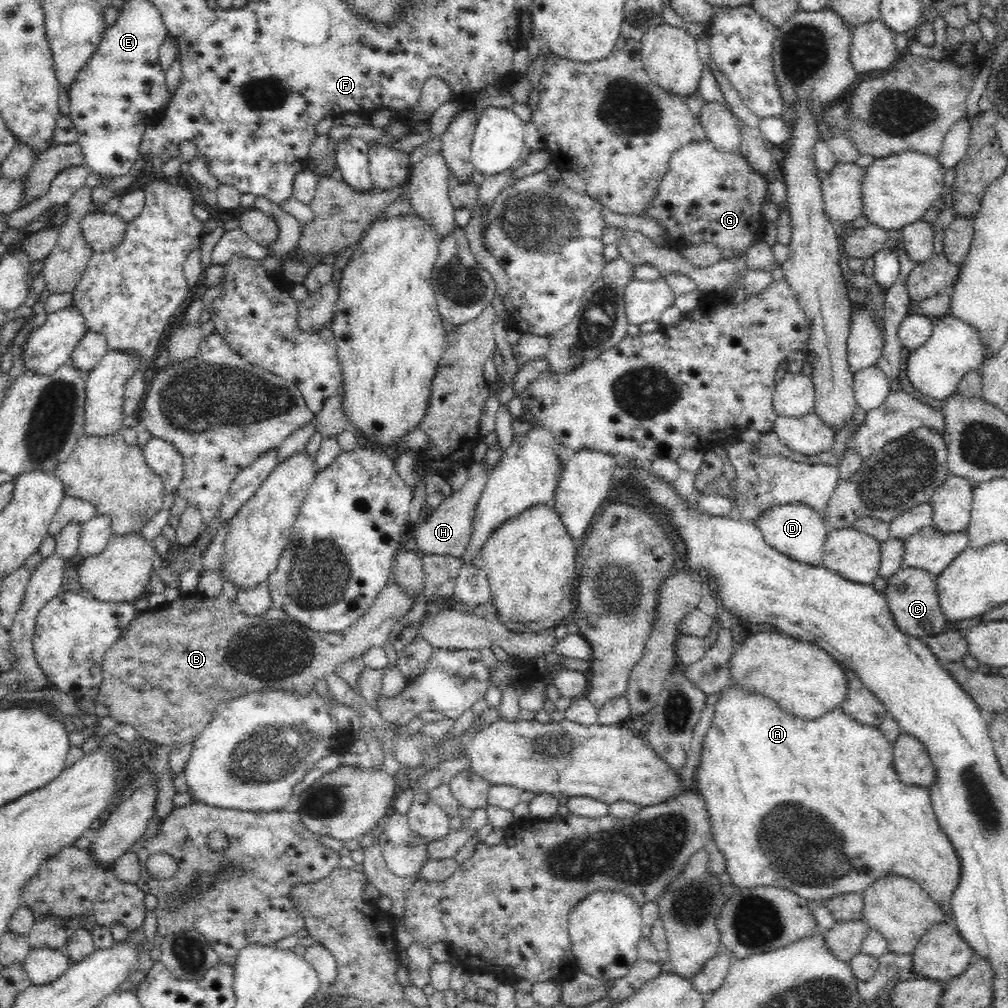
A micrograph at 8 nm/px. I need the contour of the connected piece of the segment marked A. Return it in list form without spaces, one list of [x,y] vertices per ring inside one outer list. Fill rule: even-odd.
[[[730,677],[729,683],[719,692],[712,708],[712,720],[703,737],[702,747],[699,752],[700,761],[697,765],[696,782],[698,791],[705,797],[711,822],[713,840],[718,843],[718,849],[726,858],[726,872],[732,875],[732,883],[747,889],[756,887],[776,887],[789,890],[807,900],[822,901],[837,894],[863,892],[865,888],[876,882],[884,874],[900,874],[918,882],[920,887],[930,893],[930,898],[942,905],[946,911],[946,918],[951,921],[951,906],[949,900],[952,891],[958,886],[960,880],[960,861],[946,834],[939,828],[936,821],[929,789],[923,786],[904,784],[893,767],[892,745],[878,727],[858,722],[844,713],[841,707],[829,710],[820,718],[806,720],[792,713],[786,713],[776,700],[756,693],[746,687],[740,687]]]

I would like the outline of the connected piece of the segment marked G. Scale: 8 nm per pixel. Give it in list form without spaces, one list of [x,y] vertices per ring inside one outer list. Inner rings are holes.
[[[708,137],[704,140],[694,140],[685,144],[672,153],[668,172],[660,180],[658,194],[652,200],[652,208],[643,216],[657,220],[664,230],[669,233],[669,245],[672,248],[683,248],[692,243],[702,241],[712,242],[724,253],[724,258],[734,255],[744,255],[755,235],[761,233],[764,219],[761,215],[760,205],[767,200],[767,186],[771,177],[760,176],[754,170],[742,151],[724,152],[718,149]]]

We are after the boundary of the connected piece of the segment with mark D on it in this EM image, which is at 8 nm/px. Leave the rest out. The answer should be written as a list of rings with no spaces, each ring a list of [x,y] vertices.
[[[785,502],[760,511],[753,523],[761,530],[765,541],[782,554],[802,563],[822,564],[823,548],[829,533],[822,512],[815,511],[806,503]]]

